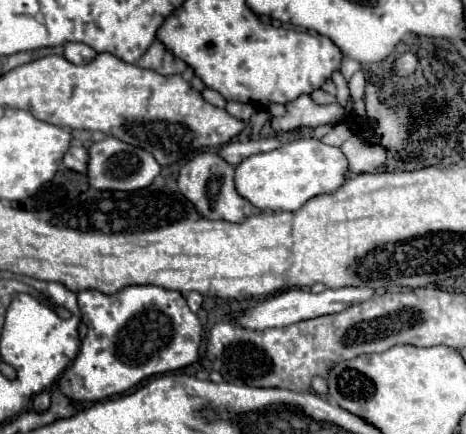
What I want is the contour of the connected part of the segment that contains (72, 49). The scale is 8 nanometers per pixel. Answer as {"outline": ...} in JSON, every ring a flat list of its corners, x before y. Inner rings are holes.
{"outline":[[67,43,65,45,65,57,75,63,75,65,83,65,83,63,89,63,95,59,95,51,85,45,85,43]]}

